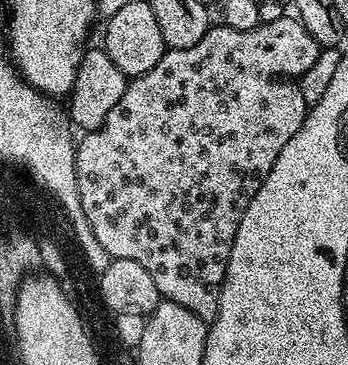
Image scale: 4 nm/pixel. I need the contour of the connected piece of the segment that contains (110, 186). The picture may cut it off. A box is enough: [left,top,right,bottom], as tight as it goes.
[75,17,321,324]

